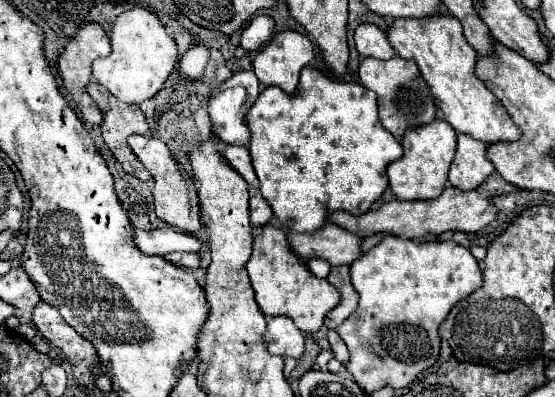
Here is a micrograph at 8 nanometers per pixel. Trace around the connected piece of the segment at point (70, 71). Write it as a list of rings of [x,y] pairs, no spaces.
[[[87,23],[87,25],[81,25],[75,33],[75,37],[71,37],[71,41],[67,43],[67,47],[63,49],[63,53],[59,55],[57,59],[57,65],[59,65],[59,75],[63,79],[63,85],[67,89],[67,93],[73,97],[77,109],[81,111],[83,119],[93,123],[93,125],[99,125],[103,121],[103,115],[99,111],[99,107],[91,101],[89,93],[85,91],[89,79],[91,79],[91,63],[93,59],[97,57],[105,57],[111,53],[111,43],[109,43],[109,37],[107,33],[97,25],[97,23]]]

